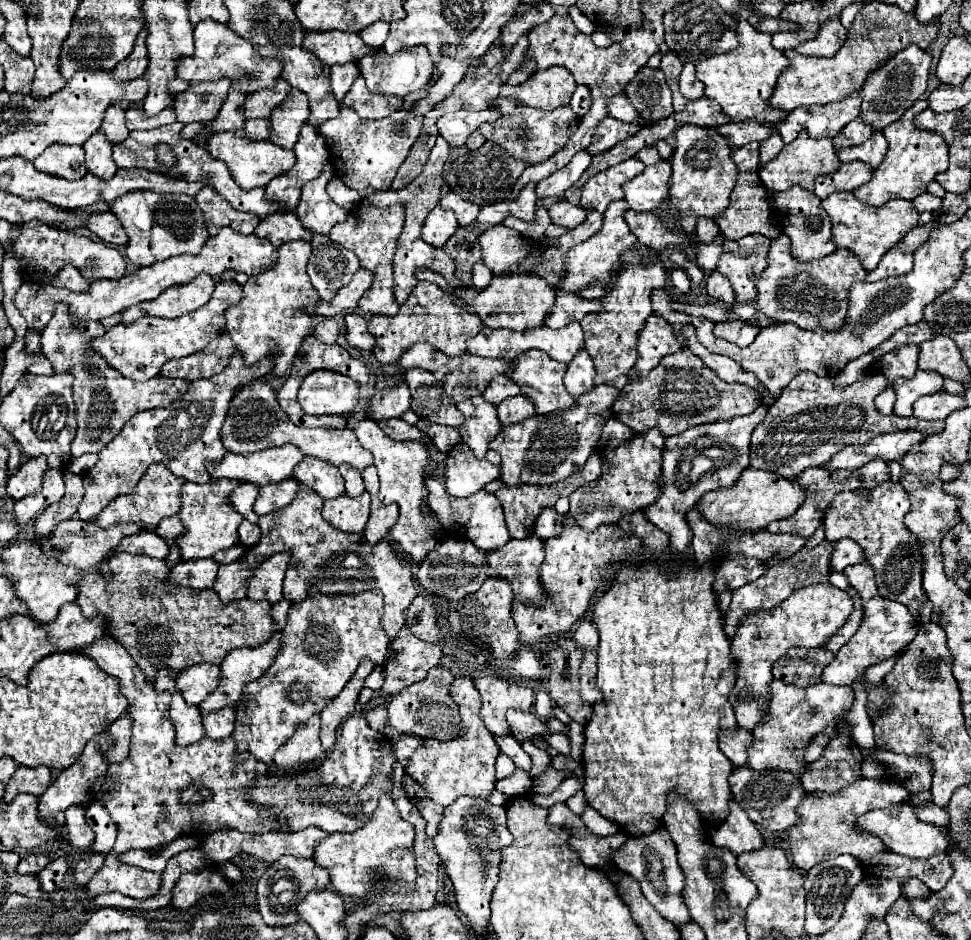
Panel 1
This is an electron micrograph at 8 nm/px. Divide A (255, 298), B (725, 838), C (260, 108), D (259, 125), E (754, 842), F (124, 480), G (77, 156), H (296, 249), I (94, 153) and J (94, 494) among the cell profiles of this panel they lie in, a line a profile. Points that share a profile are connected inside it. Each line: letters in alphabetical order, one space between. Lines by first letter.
A H
B E
C
D
F J
G
I

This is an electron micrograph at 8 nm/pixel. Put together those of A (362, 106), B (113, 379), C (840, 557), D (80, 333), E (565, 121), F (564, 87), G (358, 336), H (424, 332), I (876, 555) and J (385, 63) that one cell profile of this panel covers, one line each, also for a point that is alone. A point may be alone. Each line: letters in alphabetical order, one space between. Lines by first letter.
A
B D
C
E
F
G
H
I
J

